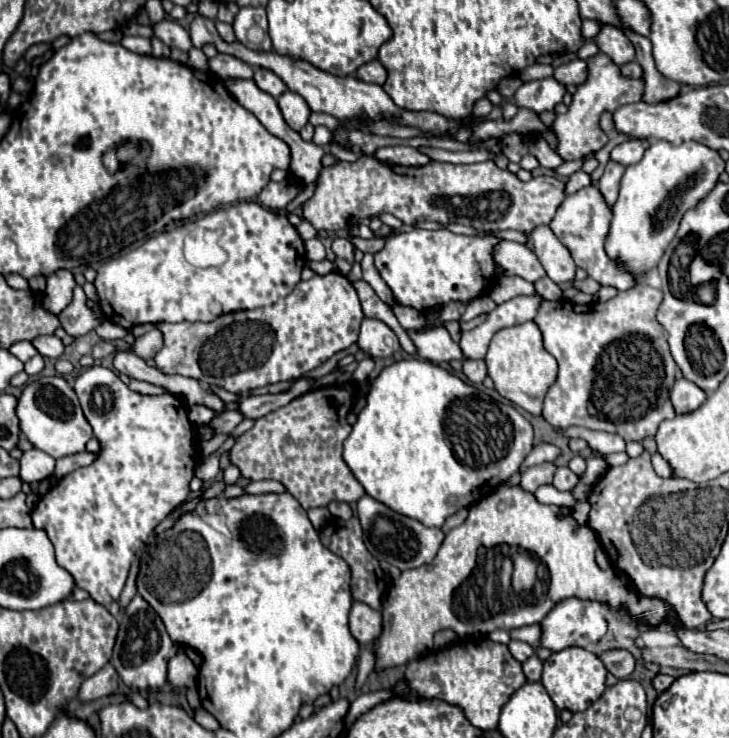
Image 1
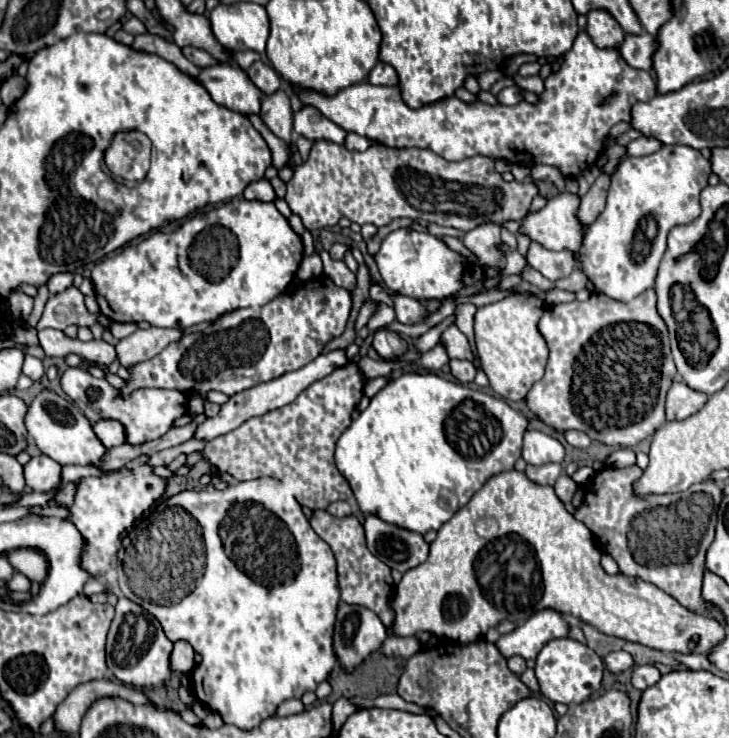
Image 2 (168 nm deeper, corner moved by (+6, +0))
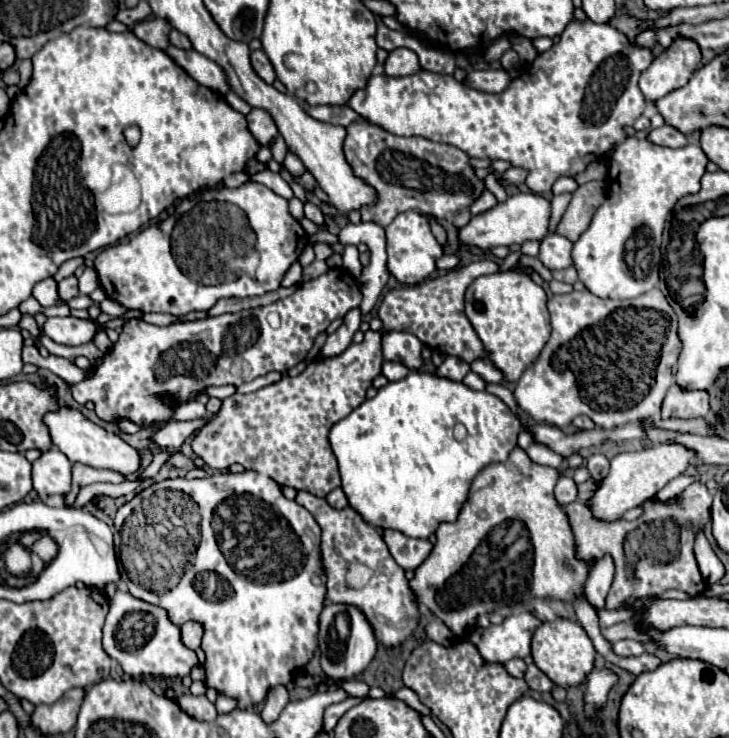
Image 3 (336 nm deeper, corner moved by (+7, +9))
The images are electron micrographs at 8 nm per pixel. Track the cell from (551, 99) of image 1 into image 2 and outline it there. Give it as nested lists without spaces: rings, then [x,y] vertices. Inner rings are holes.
[[[511,85],[511,87],[501,89],[501,91],[497,93],[497,101],[499,101],[501,105],[517,105],[517,103],[521,101],[521,91],[519,91],[519,87]]]

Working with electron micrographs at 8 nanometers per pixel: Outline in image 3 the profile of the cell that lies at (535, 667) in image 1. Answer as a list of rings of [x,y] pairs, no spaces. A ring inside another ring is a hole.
[[[534,664],[528,666],[524,678],[526,678],[528,686],[530,686],[532,690],[536,690],[536,692],[550,692],[552,686],[554,686],[554,684],[548,680],[548,676],[546,676],[542,670],[538,670]]]

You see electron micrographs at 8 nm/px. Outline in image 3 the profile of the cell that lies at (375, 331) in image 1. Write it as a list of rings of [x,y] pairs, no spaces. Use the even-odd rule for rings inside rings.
[[[388,330],[382,334],[382,352],[386,360],[392,362],[402,362],[410,370],[416,370],[422,366],[422,342],[410,334],[410,332],[398,332],[398,330]]]

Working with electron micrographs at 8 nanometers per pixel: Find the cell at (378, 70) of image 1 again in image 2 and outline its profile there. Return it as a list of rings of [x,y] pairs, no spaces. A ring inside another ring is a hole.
[[[379,61],[379,63],[373,67],[373,71],[369,73],[367,81],[373,83],[373,85],[397,85],[397,83],[399,83],[399,75],[395,73],[395,69],[393,69],[391,65]]]

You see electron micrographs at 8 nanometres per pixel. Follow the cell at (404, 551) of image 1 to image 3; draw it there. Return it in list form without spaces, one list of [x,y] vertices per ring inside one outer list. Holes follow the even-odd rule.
[[[384,530],[382,538],[392,554],[392,558],[404,570],[416,570],[432,550],[432,544],[422,538],[408,538],[398,530]]]

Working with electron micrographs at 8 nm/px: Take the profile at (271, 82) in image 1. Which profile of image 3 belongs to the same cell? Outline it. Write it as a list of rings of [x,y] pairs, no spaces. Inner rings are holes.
[[[254,50],[254,52],[250,54],[250,58],[252,58],[252,68],[254,68],[254,72],[256,72],[266,84],[272,84],[272,82],[276,80],[276,72],[274,72],[268,56],[266,56],[262,50]]]

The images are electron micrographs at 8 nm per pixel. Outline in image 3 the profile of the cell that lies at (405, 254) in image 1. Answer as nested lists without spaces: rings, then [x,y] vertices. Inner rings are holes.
[[[416,210],[398,214],[392,224],[386,226],[386,252],[388,252],[388,270],[390,274],[406,286],[414,286],[424,282],[436,272],[436,260],[444,254],[444,248],[438,244],[434,234],[430,232],[428,218]]]

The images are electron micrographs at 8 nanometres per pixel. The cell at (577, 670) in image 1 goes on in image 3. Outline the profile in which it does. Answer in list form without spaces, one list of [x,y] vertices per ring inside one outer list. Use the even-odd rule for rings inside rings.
[[[554,618],[550,622],[544,622],[532,638],[532,658],[534,664],[556,684],[562,688],[582,686],[586,682],[586,676],[594,670],[596,662],[596,650],[592,646],[592,640],[588,638],[586,630],[572,620],[566,618]]]

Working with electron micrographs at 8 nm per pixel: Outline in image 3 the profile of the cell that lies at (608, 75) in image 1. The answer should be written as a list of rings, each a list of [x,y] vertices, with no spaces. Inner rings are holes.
[[[572,20],[566,30],[562,32],[560,36],[560,42],[554,44],[548,52],[542,52],[538,54],[538,58],[534,60],[534,64],[518,78],[518,80],[512,80],[510,88],[506,88],[506,92],[502,94],[488,94],[488,92],[478,92],[462,82],[456,82],[452,76],[442,76],[442,74],[434,74],[434,72],[428,72],[428,70],[420,70],[412,76],[400,76],[400,78],[392,78],[392,76],[386,76],[386,74],[372,74],[366,82],[364,88],[356,90],[350,100],[346,102],[348,108],[352,108],[358,116],[362,116],[364,120],[384,128],[386,132],[394,134],[394,136],[422,136],[422,138],[428,138],[428,140],[434,140],[434,142],[444,142],[444,144],[454,144],[456,148],[462,148],[464,152],[470,152],[472,158],[490,158],[490,160],[508,160],[512,166],[522,166],[528,170],[528,178],[526,178],[526,184],[530,190],[534,190],[536,194],[544,194],[544,192],[550,192],[552,184],[556,182],[556,178],[560,176],[576,176],[578,172],[582,172],[590,162],[602,158],[608,148],[612,148],[614,144],[620,144],[626,134],[624,134],[624,126],[632,126],[634,120],[644,112],[646,108],[646,98],[642,96],[642,90],[638,88],[638,78],[640,74],[652,64],[654,56],[650,50],[646,48],[638,48],[636,44],[632,44],[628,40],[628,36],[624,36],[620,30],[616,30],[614,26],[610,24],[594,24],[590,20]],[[584,114],[608,114],[608,118],[604,122],[590,122],[586,120]]]

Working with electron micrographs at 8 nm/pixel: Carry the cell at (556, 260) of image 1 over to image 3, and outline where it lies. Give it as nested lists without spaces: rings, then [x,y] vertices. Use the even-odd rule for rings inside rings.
[[[548,234],[540,240],[540,262],[550,270],[562,270],[572,266],[572,242],[560,234]]]

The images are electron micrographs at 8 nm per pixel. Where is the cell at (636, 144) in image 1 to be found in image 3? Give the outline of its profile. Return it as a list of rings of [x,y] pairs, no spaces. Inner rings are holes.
[[[660,126],[660,128],[652,128],[646,136],[652,144],[658,144],[658,146],[668,146],[668,148],[680,148],[684,146],[688,140],[686,136],[682,136],[676,128],[670,128],[670,126]]]

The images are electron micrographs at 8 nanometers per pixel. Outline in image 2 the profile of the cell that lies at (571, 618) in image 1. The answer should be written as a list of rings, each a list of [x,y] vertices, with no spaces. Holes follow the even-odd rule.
[[[543,609],[531,615],[519,627],[515,627],[511,633],[501,635],[495,647],[505,659],[515,655],[523,659],[535,659],[547,641],[557,637],[567,637],[567,631],[569,627],[561,619],[561,613],[553,609]]]

